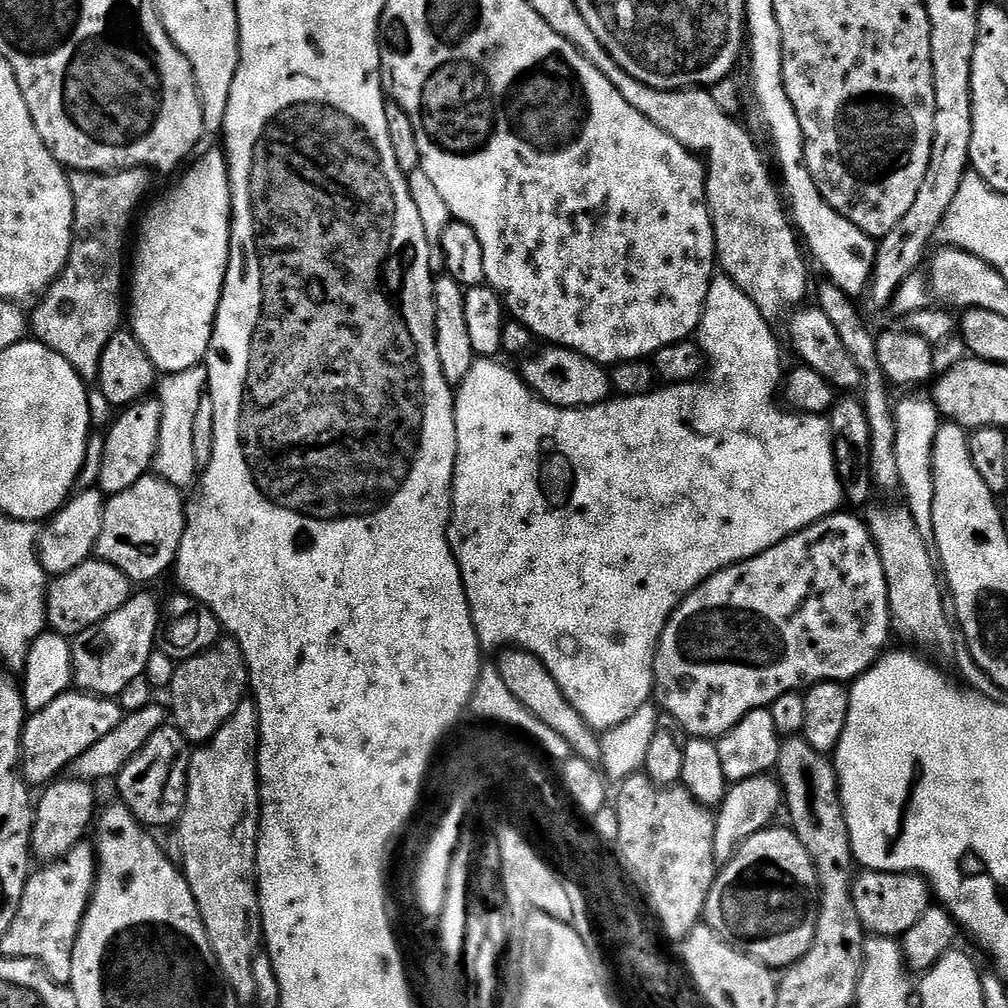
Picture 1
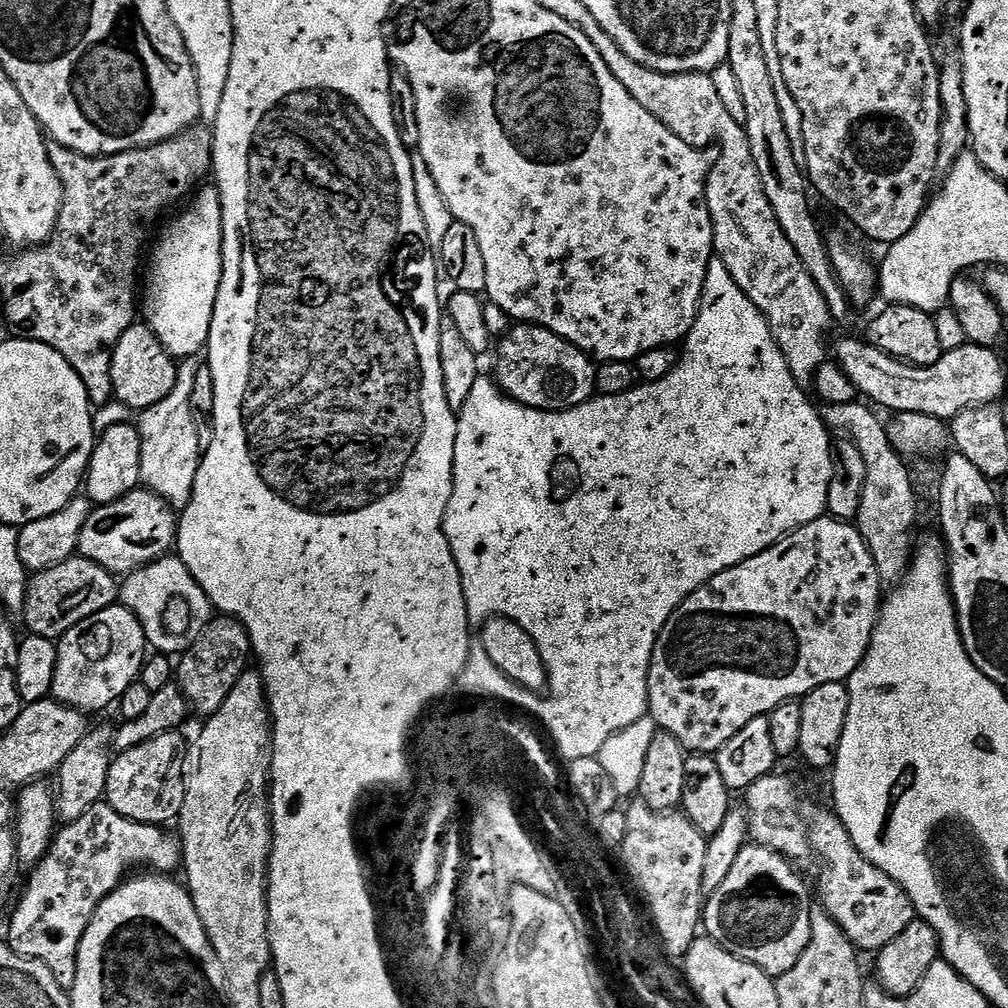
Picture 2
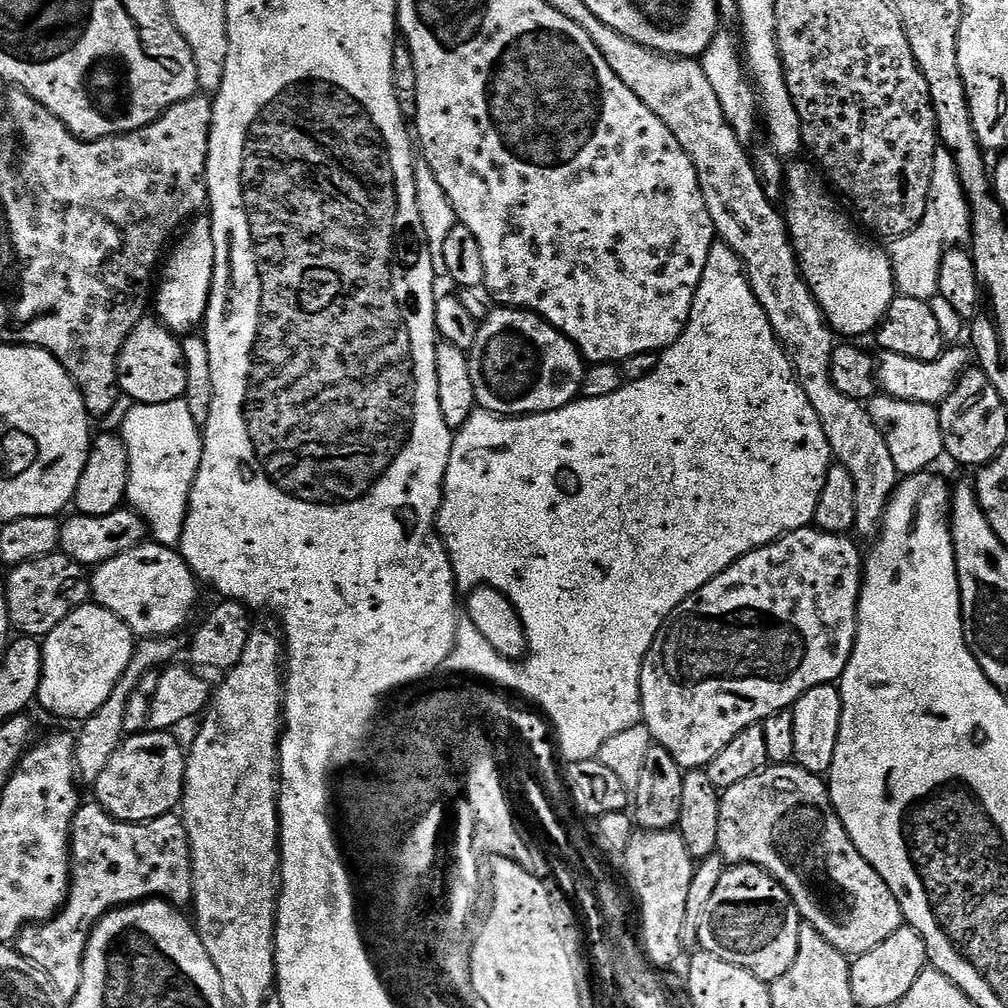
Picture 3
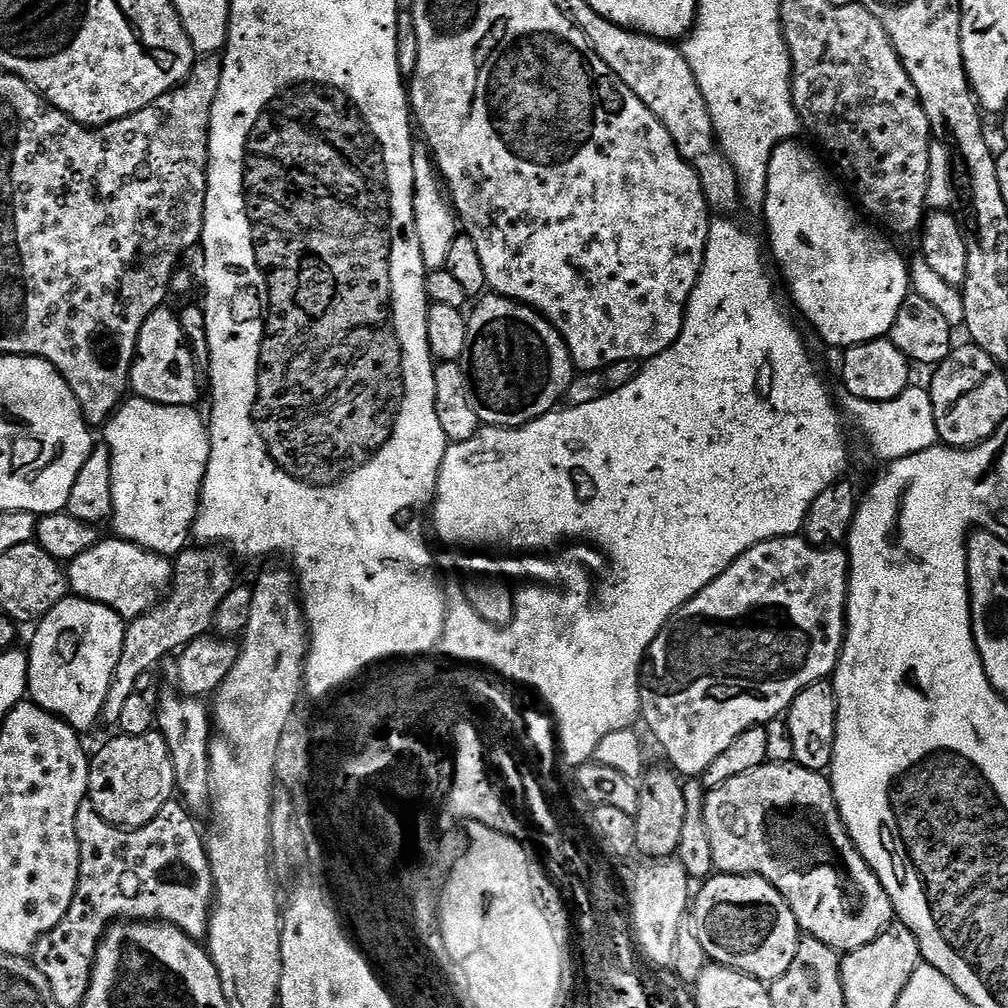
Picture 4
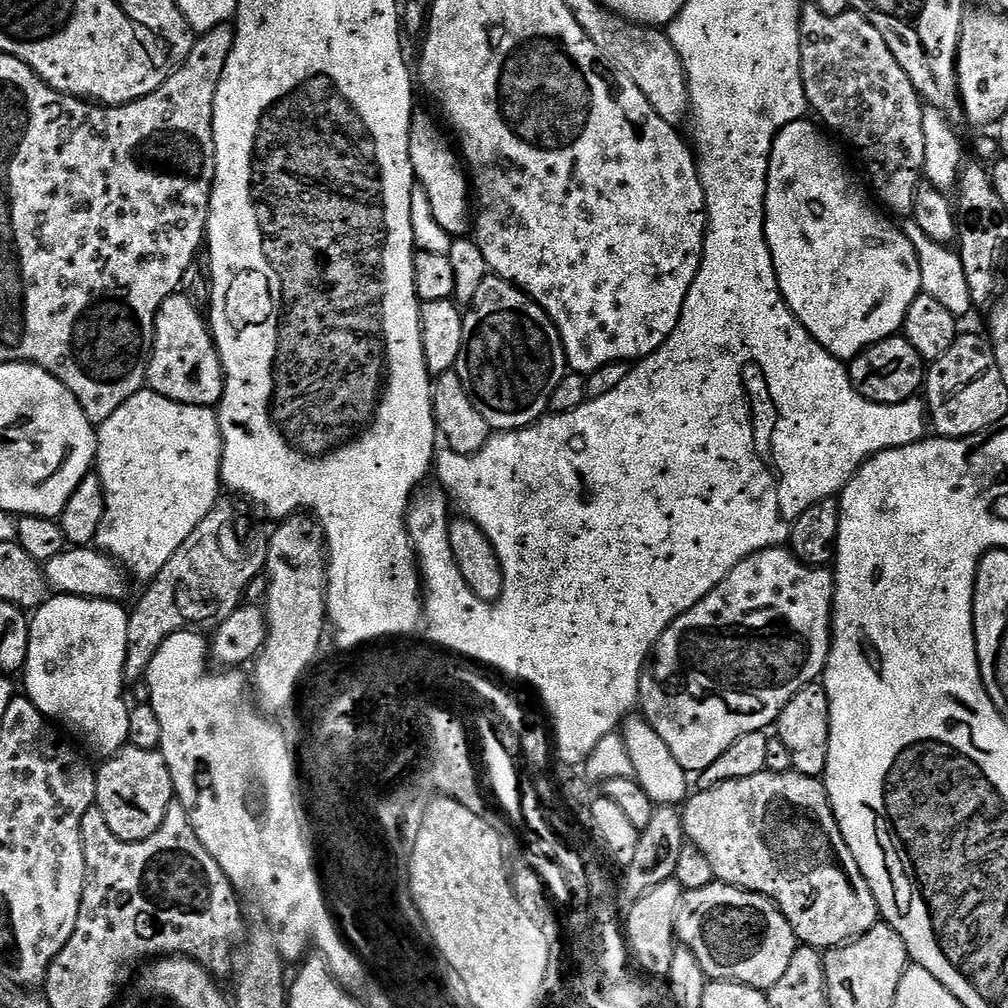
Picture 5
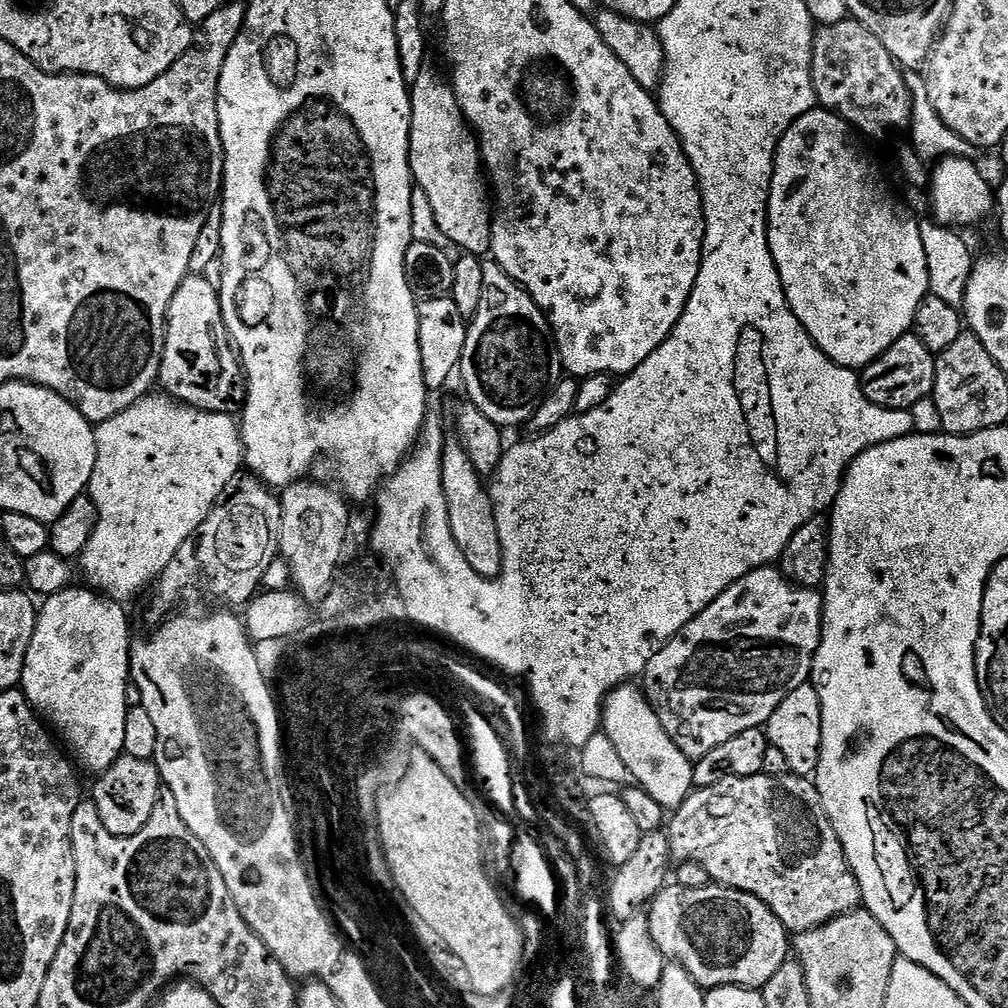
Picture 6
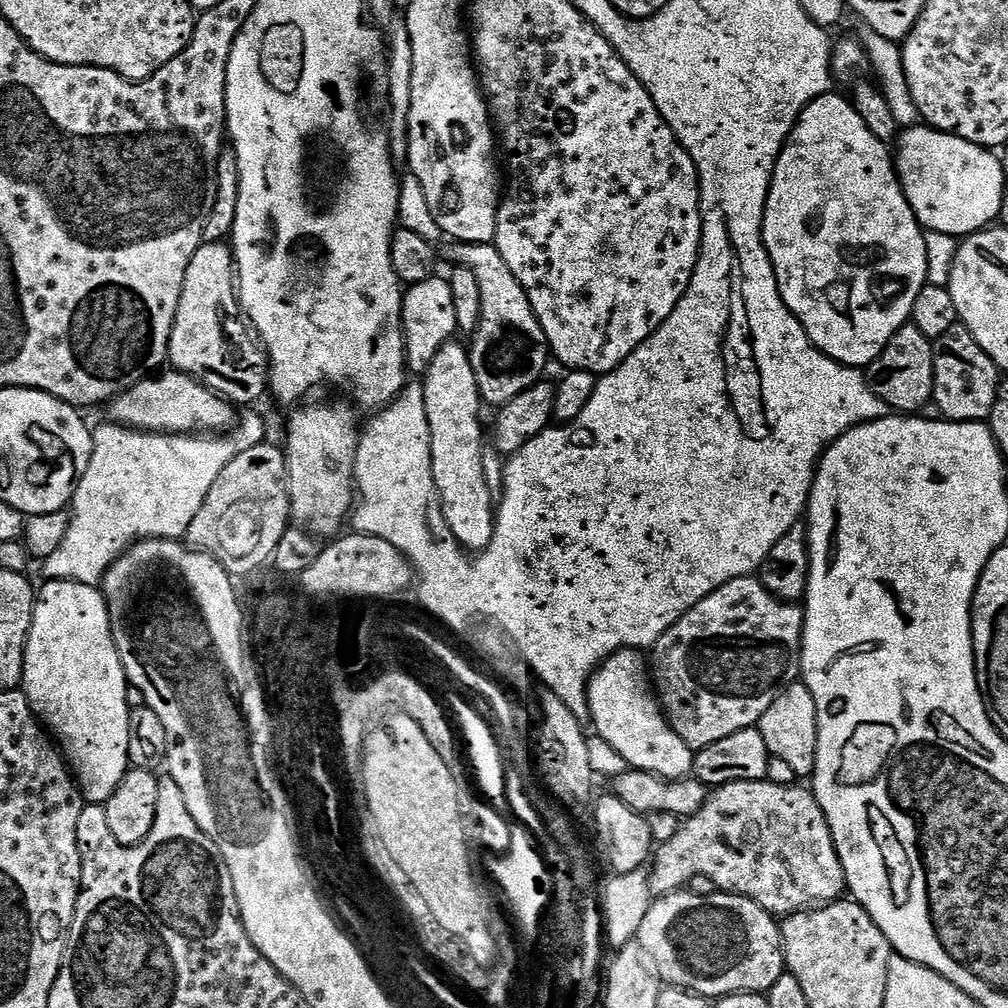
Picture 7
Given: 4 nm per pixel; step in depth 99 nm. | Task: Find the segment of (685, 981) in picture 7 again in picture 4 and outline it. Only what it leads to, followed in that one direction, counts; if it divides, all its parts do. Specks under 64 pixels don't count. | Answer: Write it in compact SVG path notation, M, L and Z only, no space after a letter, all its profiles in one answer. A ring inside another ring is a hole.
M716 874L703 881L701 888L704 889L694 896L696 932L698 941L711 963L733 968L755 980L765 982L774 981L786 974L786 970L790 970L790 962L794 962L794 954L798 954L802 933L794 918L794 910L790 910L786 898L778 894L773 884L760 876Z

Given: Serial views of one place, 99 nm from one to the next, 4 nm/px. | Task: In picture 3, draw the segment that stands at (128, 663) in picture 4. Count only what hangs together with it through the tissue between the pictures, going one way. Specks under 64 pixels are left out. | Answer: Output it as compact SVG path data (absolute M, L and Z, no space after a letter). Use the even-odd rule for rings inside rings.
M179 635L162 636L159 638L144 638L136 644L134 654L130 658L130 666L126 666L126 670L122 674L122 678L114 686L114 690L110 694L110 698L106 698L106 702L102 702L102 706L89 716L87 720L79 725L80 732L75 733L76 737L76 775L81 785L95 785L96 779L102 774L102 770L106 770L106 762L110 762L110 758L120 749L122 741L125 739L124 727L122 726L122 718L126 718L126 702L138 691L142 678L147 672L155 672L163 669L165 666L171 665L177 659L176 656L181 655L182 644L180 648Z

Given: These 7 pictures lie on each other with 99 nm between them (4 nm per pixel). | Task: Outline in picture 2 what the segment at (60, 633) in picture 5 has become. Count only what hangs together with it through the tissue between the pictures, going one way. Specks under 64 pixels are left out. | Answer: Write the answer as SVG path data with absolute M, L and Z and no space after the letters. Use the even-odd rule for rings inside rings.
M111 604L60 637L56 644L51 699L85 714L100 712L111 704L113 707L130 685L137 683L149 648L140 619L123 604Z

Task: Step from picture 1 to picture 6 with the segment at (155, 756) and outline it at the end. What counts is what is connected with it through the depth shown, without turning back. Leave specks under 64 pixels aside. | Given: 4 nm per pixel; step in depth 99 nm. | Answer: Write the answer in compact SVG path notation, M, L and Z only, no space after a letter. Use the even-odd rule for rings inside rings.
M121 755L97 780L100 781L90 800L96 805L102 826L106 826L106 830L115 836L133 836L142 831L150 822L162 791L160 771L156 769L155 763Z

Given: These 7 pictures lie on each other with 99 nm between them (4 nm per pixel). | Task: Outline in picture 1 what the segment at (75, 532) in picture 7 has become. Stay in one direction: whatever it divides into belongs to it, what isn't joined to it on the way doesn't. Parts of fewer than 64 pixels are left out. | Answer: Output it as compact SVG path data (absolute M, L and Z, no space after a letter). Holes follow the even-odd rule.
M204 364L194 366L190 370L167 373L158 384L162 426L158 434L154 472L181 490L191 489L198 480L198 469L194 458L194 414L198 414L198 406L205 400L207 390L208 369Z

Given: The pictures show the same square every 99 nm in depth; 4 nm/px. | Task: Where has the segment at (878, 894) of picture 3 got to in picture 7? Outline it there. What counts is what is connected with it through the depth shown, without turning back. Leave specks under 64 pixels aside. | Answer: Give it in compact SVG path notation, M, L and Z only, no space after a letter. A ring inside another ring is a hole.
M766 778L763 780L751 780L750 782L730 782L729 784L719 785L709 795L708 799L704 801L704 805L681 823L678 834L674 834L674 838L670 838L670 842L661 844L655 849L654 855L650 860L650 879L653 893L657 897L667 896L670 892L681 891L694 877L705 876L716 883L719 891L730 892L734 896L748 896L754 902L758 902L758 906L762 906L767 912L772 913L777 918L787 918L794 915L795 912L802 912L811 909L813 906L835 904L846 892L842 862L838 858L836 843L830 834L830 826L826 822L824 811L820 809L820 804L816 800L815 792L807 787L804 787L805 789L800 787L787 788L786 786L778 786L770 783Z

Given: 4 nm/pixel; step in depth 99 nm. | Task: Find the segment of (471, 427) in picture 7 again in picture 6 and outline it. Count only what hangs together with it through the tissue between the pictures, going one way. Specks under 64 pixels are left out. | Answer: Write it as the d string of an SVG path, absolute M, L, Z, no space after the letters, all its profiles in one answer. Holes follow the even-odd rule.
M458 442L444 445L442 456L442 489L445 490L446 506L449 508L450 530L454 534L454 542L458 542L458 550L470 562L470 567L478 574L489 578L500 575L502 566L502 546L498 538L498 526L492 513L492 498L486 491L481 473L476 471L474 462L466 454L466 450Z

